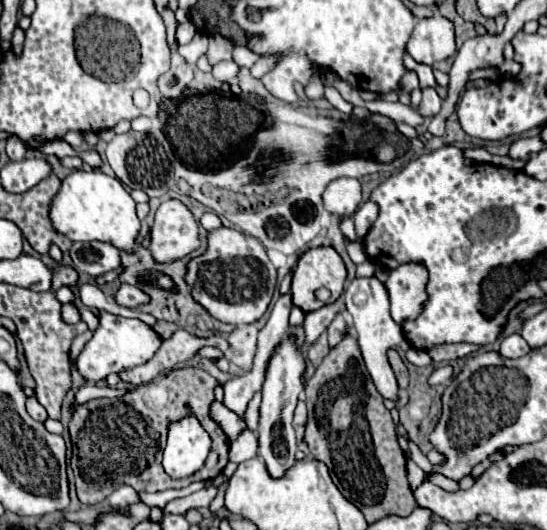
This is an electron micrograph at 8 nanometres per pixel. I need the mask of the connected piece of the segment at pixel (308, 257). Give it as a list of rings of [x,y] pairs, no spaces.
[[[332,247],[308,249],[292,269],[292,303],[304,313],[316,311],[326,303],[320,303],[314,291],[320,287],[330,289],[330,303],[334,303],[344,291],[344,281],[346,267]]]

